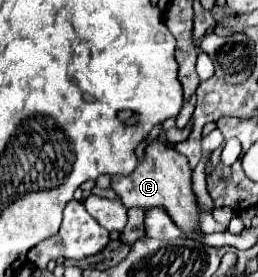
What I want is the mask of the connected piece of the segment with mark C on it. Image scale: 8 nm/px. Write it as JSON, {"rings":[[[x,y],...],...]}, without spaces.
{"rings":[[[158,140],[150,142],[144,160],[136,166],[132,174],[112,178],[112,190],[120,196],[126,208],[142,208],[142,210],[164,208],[184,234],[202,234],[198,222],[200,218],[198,200],[192,190],[192,168],[188,166],[186,156],[178,154],[170,144],[160,144]]]}

